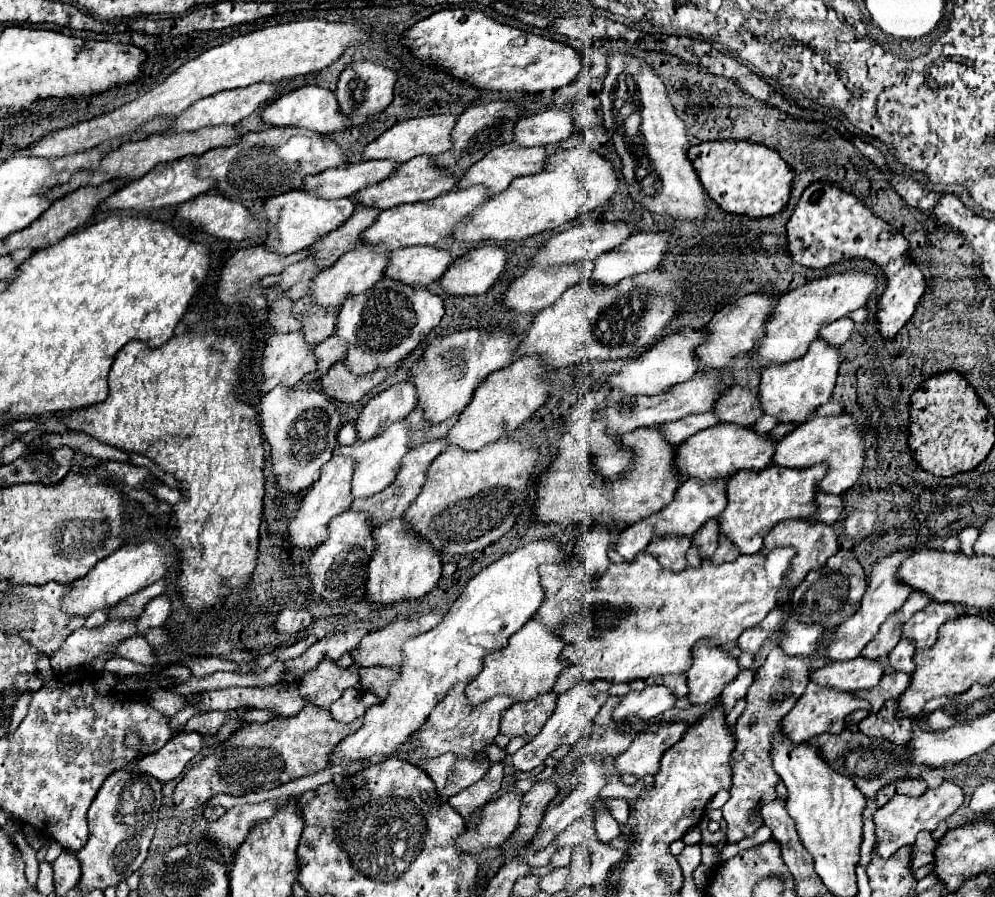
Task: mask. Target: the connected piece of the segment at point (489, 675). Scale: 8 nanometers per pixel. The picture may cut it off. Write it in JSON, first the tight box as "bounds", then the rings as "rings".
{"bounds":[465,620,567,706],"rings":[[[529,620],[519,632],[509,638],[505,648],[483,658],[483,670],[465,690],[469,704],[477,706],[497,694],[511,696],[515,702],[527,702],[535,700],[539,694],[551,692],[561,670],[567,666],[561,660],[563,646],[563,640],[559,640],[547,626],[541,626],[537,620]]]}

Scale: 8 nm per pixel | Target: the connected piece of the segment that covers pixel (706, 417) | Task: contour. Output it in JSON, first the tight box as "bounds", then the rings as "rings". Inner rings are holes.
{"bounds":[659,412,717,446],"rings":[[[703,412],[703,414],[689,414],[675,422],[667,422],[663,426],[659,426],[659,432],[665,436],[665,440],[671,446],[679,446],[689,436],[693,436],[705,428],[711,428],[715,424],[717,424],[717,416],[713,412]]]}

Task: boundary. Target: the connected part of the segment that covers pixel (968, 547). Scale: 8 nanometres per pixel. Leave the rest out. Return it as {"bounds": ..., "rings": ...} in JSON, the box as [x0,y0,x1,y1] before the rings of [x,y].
{"bounds":[957,528,979,556],"rings":[[[963,528],[963,530],[957,534],[957,538],[959,538],[959,550],[961,550],[963,554],[967,554],[967,556],[975,554],[975,552],[973,552],[973,544],[975,544],[977,536],[979,536],[979,530],[977,530],[977,528]]]}

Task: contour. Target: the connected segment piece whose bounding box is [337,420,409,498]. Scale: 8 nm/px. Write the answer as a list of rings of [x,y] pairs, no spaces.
[[[399,420],[395,424],[391,424],[383,434],[379,434],[373,440],[357,440],[355,444],[349,446],[337,446],[339,454],[343,456],[351,456],[351,460],[355,462],[355,472],[353,472],[353,498],[367,498],[371,494],[381,492],[383,488],[387,488],[399,470],[401,458],[407,454],[407,442],[409,442],[409,428],[405,420]]]

